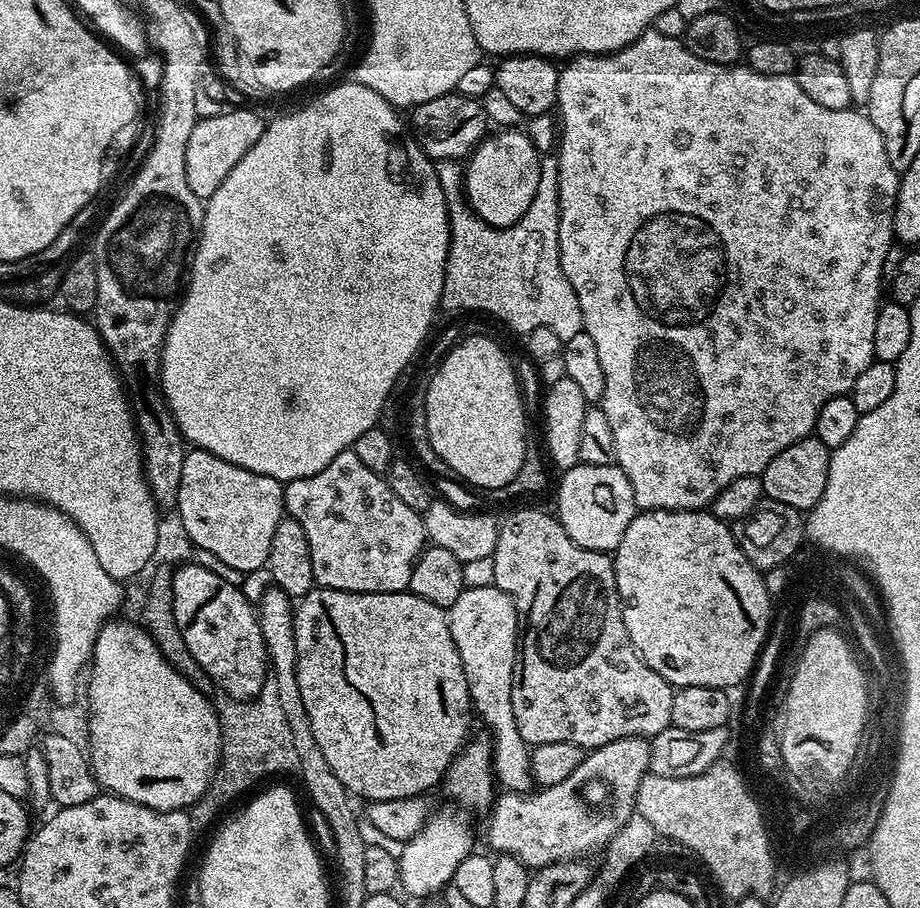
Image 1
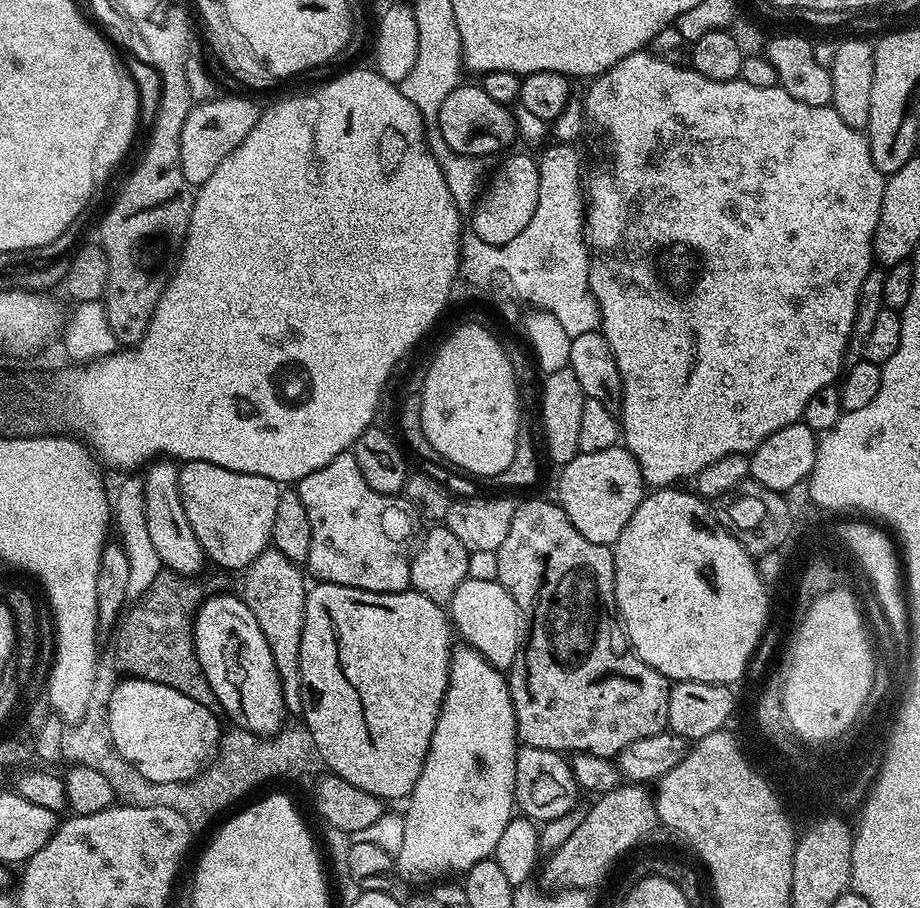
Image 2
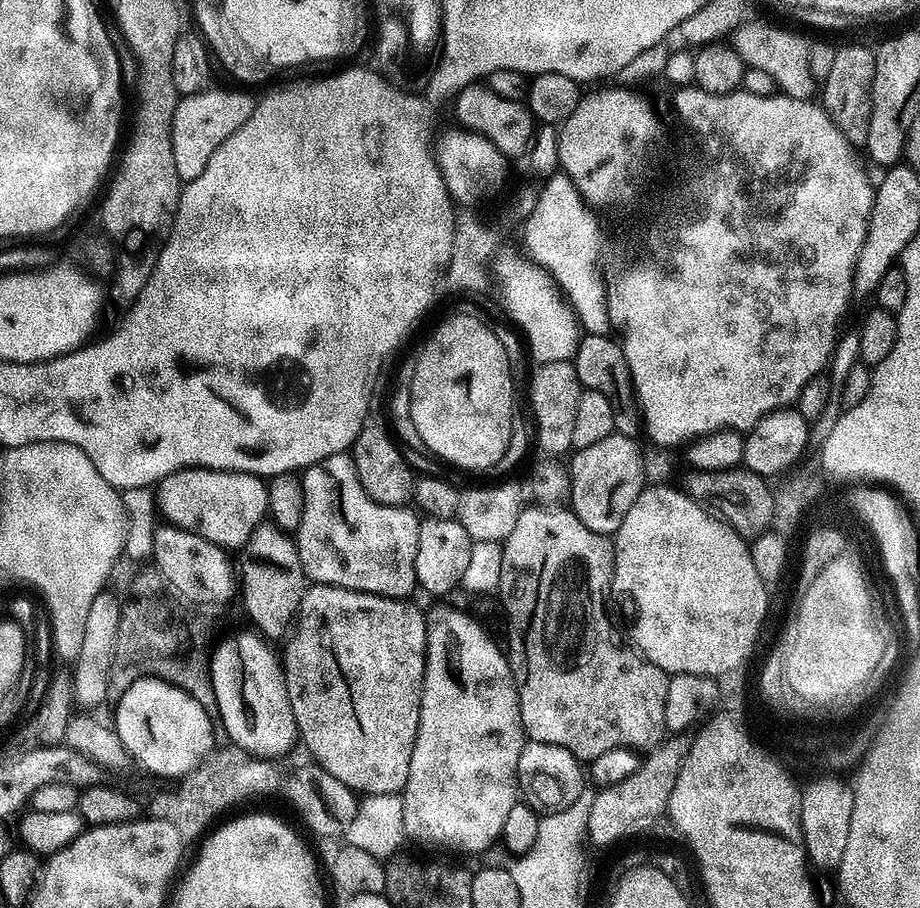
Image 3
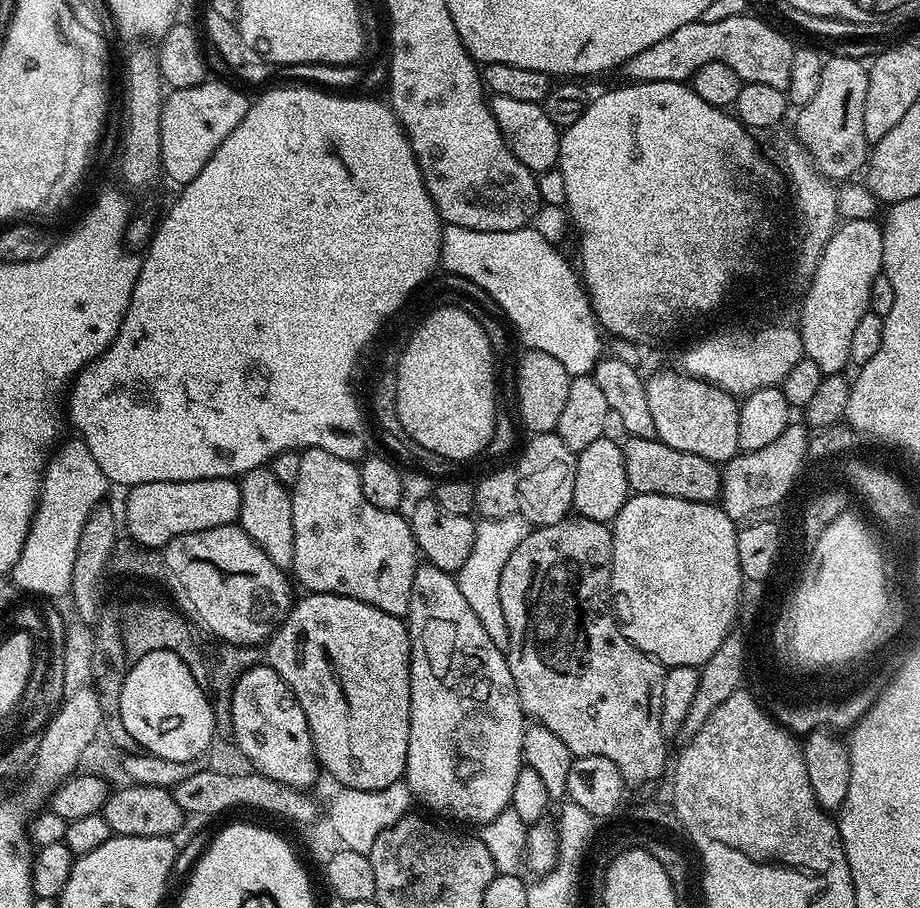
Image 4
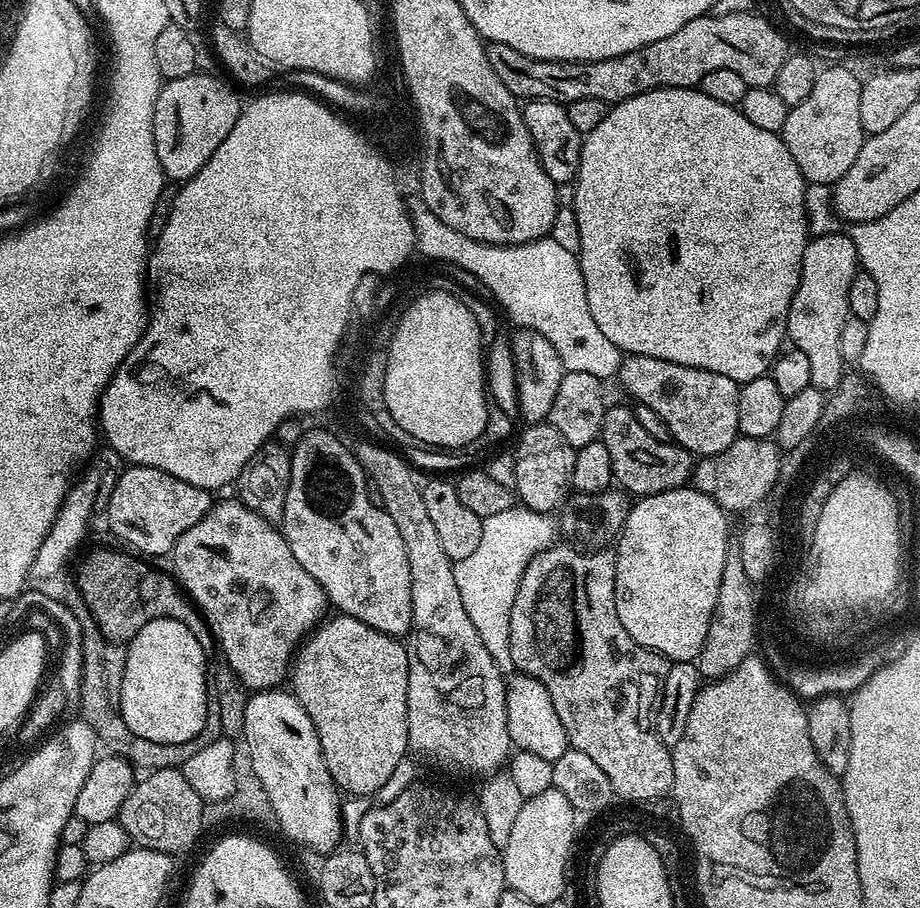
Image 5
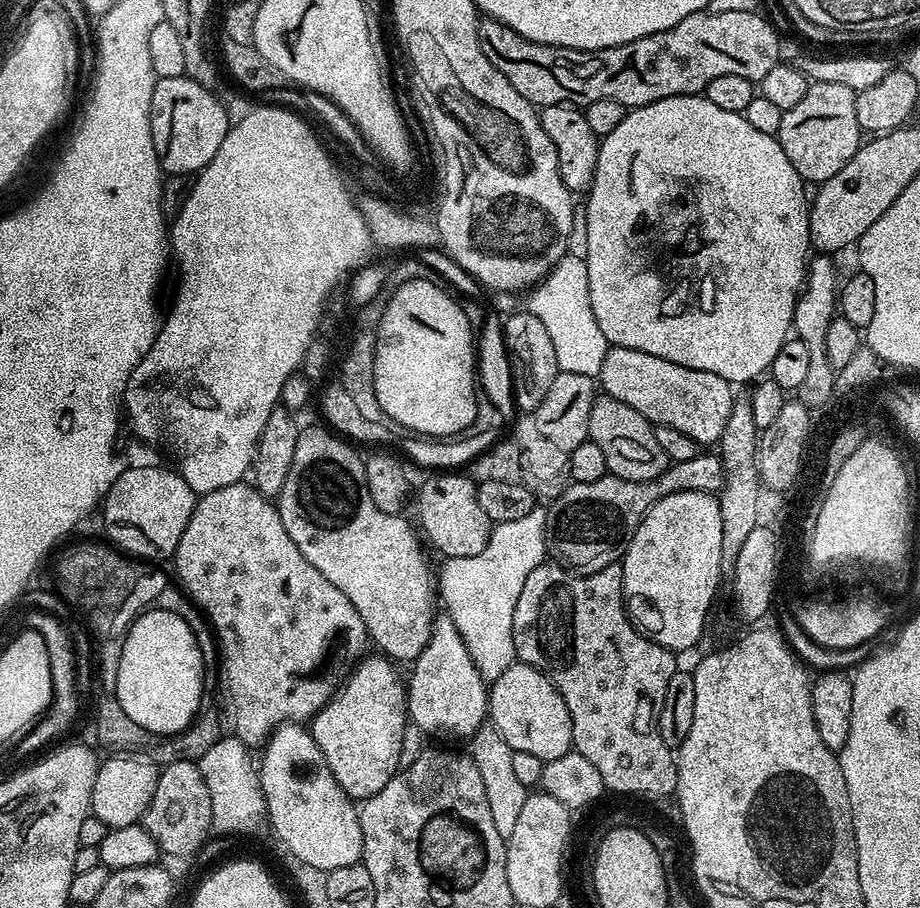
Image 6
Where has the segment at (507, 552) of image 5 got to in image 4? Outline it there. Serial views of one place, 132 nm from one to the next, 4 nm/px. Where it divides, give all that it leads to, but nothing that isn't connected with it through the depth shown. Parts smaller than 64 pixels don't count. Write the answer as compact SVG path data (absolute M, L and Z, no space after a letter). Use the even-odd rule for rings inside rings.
M520 514L498 520L481 519L476 525L474 550L470 550L466 566L462 566L455 573L458 590L462 590L470 610L474 610L474 615L478 617L478 622L482 622L486 634L490 634L490 642L502 649L507 649L510 630L506 626L505 601L498 598L498 582L502 578L502 566L510 562L510 554L514 554L518 542L522 542L522 538L526 538L529 531L530 524Z

